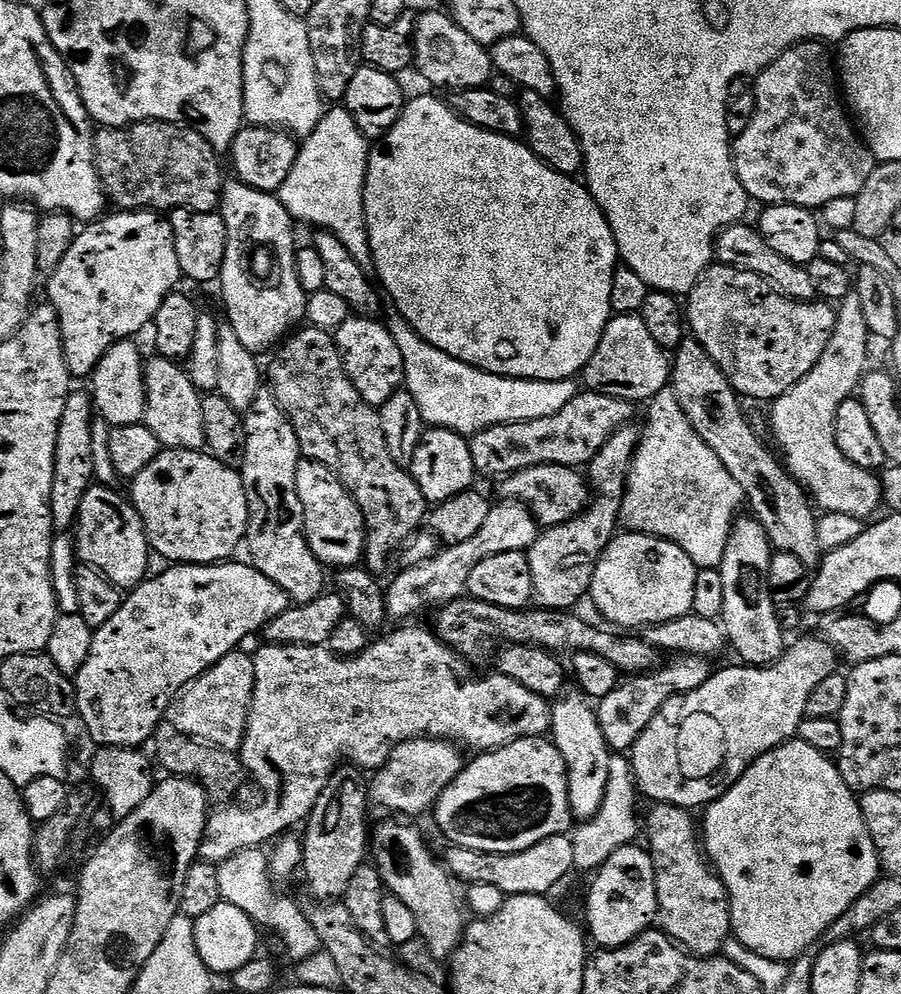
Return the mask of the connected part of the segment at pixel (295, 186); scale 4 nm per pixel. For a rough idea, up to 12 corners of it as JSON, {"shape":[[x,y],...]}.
{"shape":[[332,106],[278,193],[293,221],[373,267],[370,141]]}

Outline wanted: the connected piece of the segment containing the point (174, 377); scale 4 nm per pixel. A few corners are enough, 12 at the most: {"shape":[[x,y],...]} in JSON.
{"shape":[[177,361],[144,366],[142,423],[161,449],[201,451],[202,394]]}

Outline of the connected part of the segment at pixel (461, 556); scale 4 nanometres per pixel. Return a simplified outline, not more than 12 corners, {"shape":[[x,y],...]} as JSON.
{"shape":[[501,499],[467,542],[405,567],[385,591],[388,615],[461,599],[485,558],[527,552],[541,527]]}

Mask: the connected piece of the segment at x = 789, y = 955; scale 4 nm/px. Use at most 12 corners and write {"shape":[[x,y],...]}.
{"shape":[[799,738],[702,816],[732,936],[791,962],[882,869]]}

